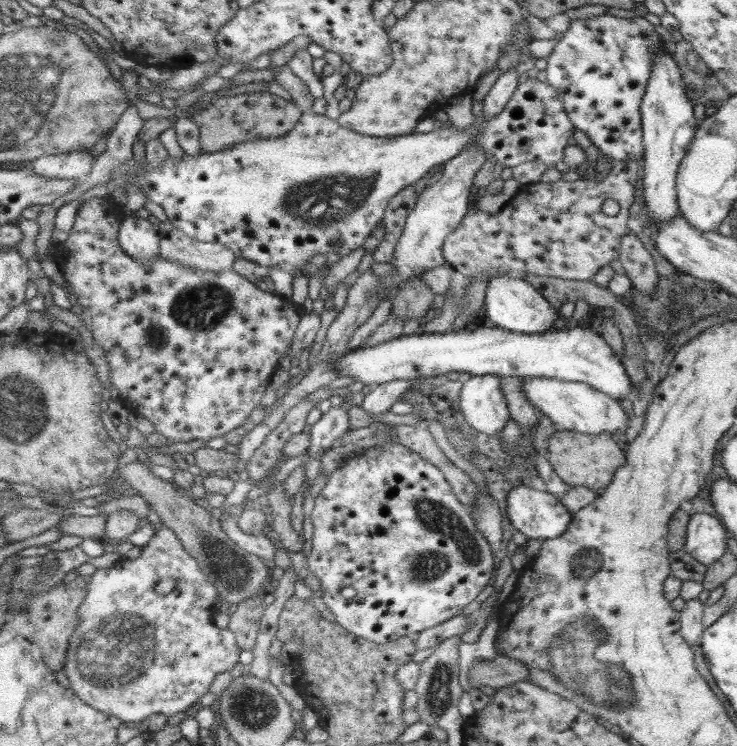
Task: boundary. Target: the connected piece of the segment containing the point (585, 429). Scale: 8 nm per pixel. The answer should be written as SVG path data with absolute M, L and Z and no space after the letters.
M522 377L521 381L527 399L537 408L537 412L542 411L554 422L557 430L566 429L594 435L609 432L623 440L623 435L628 430L629 418L615 398L610 398L585 382L568 382L540 377Z

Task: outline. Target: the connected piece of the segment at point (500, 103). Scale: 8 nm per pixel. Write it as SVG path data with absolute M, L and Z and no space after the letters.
M516 68L508 69L508 71L500 74L483 99L483 118L493 118L508 104L513 92L517 89L518 77Z

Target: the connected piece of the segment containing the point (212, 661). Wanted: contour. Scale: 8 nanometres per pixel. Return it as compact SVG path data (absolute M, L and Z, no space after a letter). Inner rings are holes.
M169 528L156 529L139 557L122 558L109 568L96 569L92 576L85 577L85 581L88 590L79 608L80 624L70 637L62 668L72 692L98 712L114 716L122 724L134 723L136 726L154 713L169 719L194 705L208 693L218 674L230 673L239 663L241 650L234 633L216 627L211 617L218 596L217 587L209 582ZM161 578L174 580L175 590L159 595L155 586Z

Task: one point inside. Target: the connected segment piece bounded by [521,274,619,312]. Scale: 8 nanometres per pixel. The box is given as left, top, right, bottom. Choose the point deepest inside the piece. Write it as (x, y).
(557, 290)

